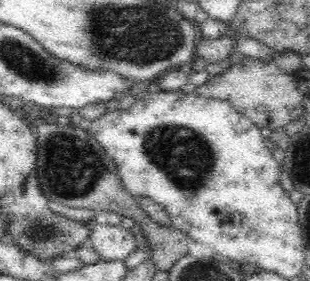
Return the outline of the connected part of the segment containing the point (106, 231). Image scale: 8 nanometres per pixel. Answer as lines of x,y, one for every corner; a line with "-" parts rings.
93,225
87,244
96,252
99,261
124,260
138,248
131,230
120,225

